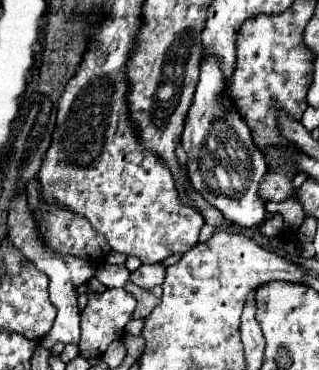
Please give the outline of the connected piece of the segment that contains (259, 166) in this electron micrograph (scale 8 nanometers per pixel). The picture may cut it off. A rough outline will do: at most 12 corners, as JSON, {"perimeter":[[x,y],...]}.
{"perimeter":[[206,58],[182,132],[188,178],[230,224],[258,226],[268,170],[222,108]]}

